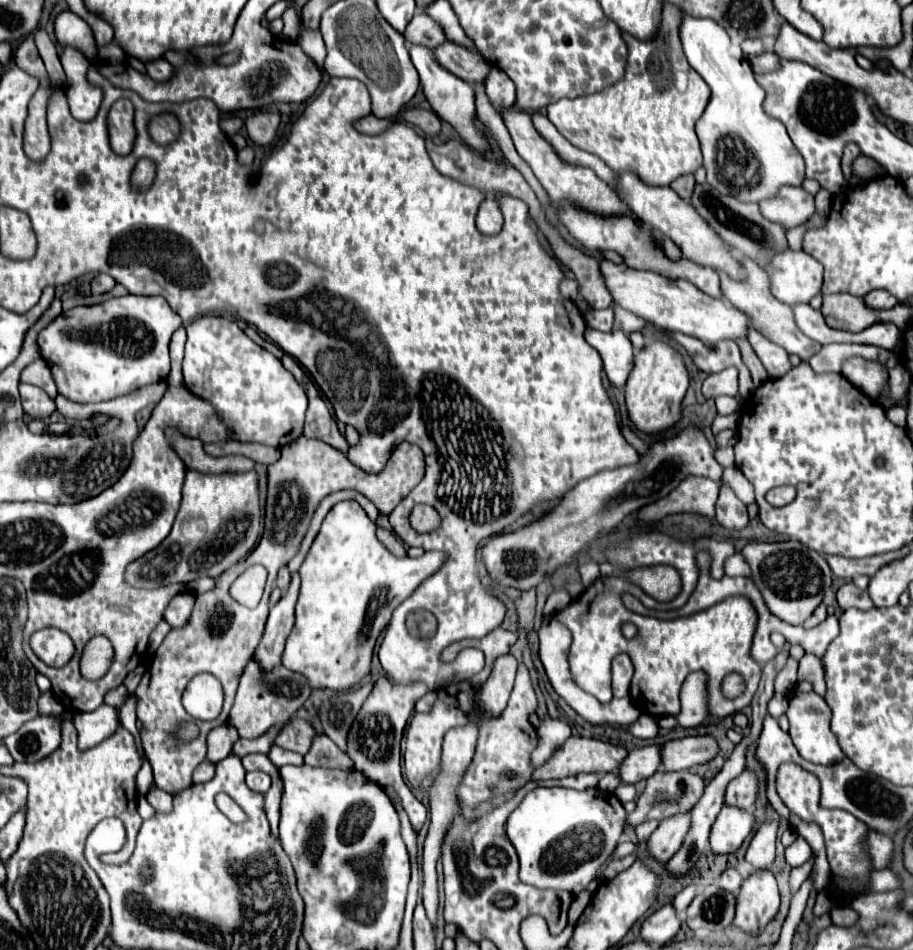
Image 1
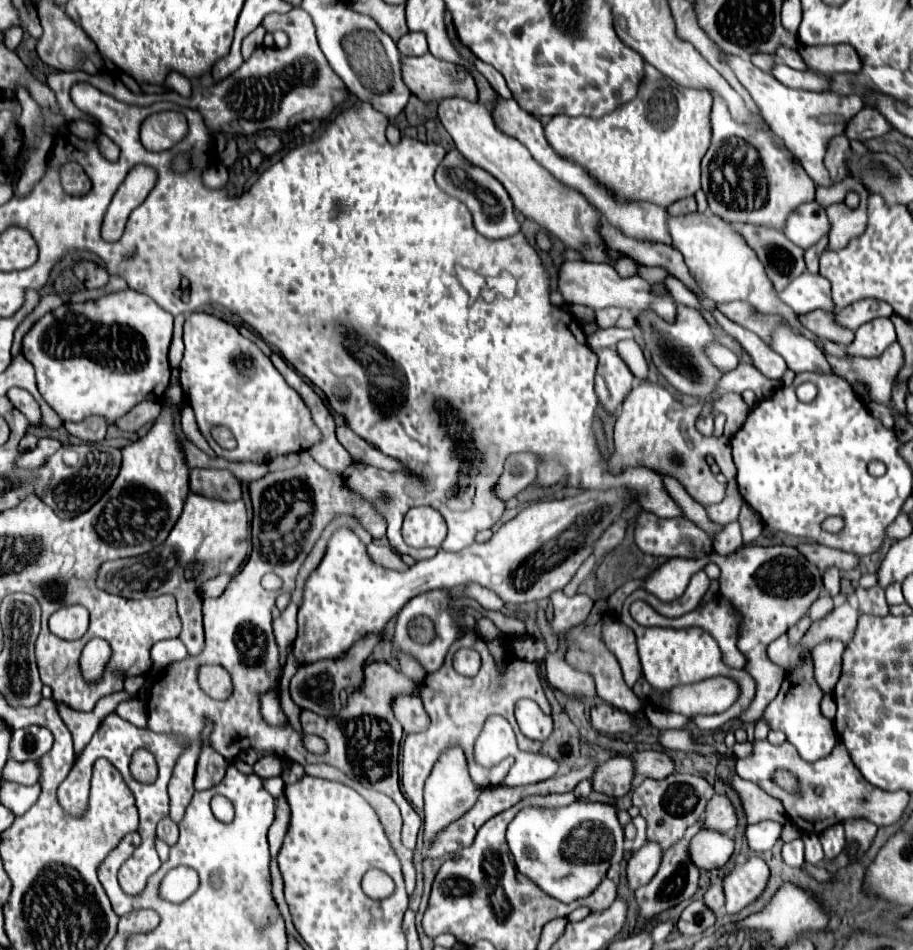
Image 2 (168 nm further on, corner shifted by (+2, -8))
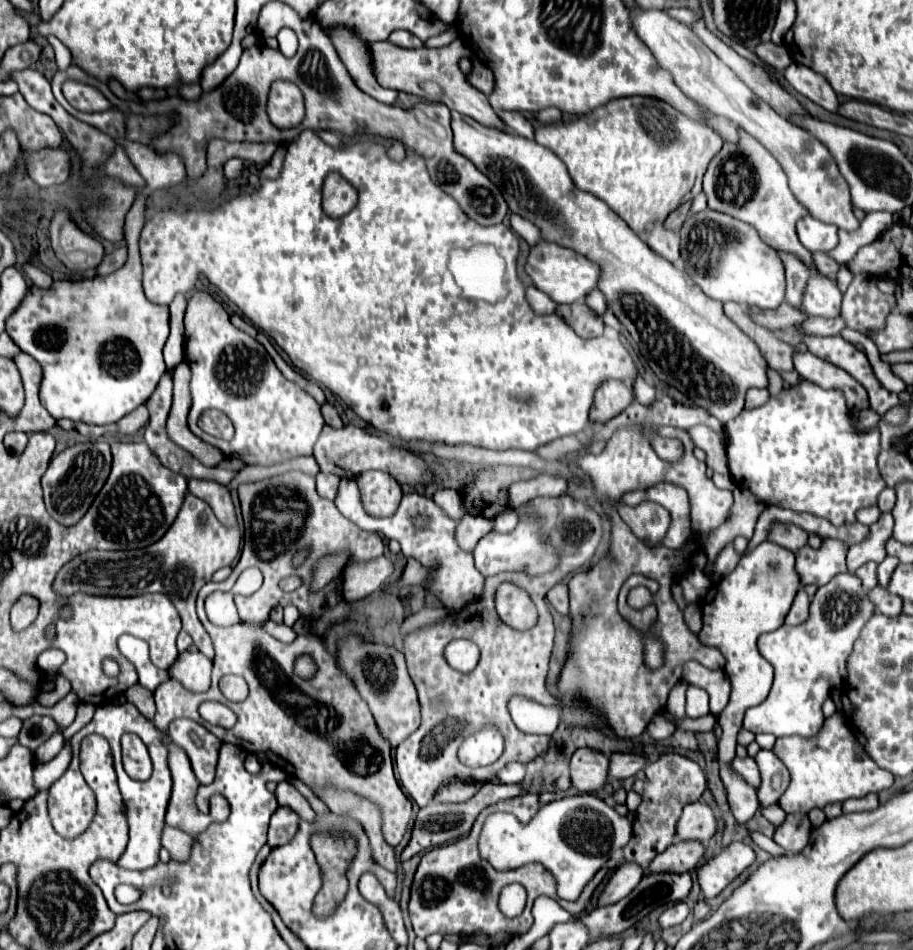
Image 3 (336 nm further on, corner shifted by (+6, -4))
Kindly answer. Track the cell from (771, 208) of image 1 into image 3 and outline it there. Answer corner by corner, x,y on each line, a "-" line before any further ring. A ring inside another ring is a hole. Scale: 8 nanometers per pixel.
811,214
797,222
797,236
799,242
811,252
827,252
837,246
837,226
815,220

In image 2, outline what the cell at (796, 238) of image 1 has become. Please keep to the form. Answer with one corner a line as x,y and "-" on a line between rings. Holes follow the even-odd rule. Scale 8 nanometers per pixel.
827,238
821,240
819,244
815,244
813,248
807,248
805,250
805,264
807,264
807,270
813,272
813,274
819,272
819,256
825,250
825,244
827,244

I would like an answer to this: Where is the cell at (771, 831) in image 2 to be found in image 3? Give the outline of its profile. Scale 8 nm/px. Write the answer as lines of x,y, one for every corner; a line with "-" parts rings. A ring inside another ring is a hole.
759,750
755,756
761,770
761,786
759,786
759,804
767,808
769,804
777,804
785,788
789,786
789,772
781,764
781,760
771,750

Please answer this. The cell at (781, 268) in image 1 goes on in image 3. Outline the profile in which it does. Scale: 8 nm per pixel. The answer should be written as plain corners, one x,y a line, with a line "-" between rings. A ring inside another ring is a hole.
811,274
803,292
801,308
809,316
835,318
841,312
841,292
827,276

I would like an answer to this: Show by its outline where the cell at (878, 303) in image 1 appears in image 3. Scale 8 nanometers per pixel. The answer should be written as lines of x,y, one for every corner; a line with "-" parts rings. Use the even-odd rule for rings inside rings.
841,314
837,318
821,318
821,316
813,316
807,318
801,324
801,330
805,334
817,334
817,336
835,336
845,328
845,320
841,320

